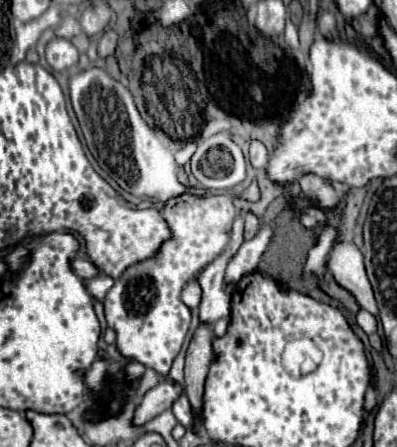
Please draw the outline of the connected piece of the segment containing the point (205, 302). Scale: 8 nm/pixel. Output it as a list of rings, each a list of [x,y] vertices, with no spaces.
[[[240,209],[234,225],[232,225],[232,239],[222,255],[218,255],[198,277],[198,283],[202,287],[202,303],[198,307],[200,311],[200,323],[214,325],[220,317],[230,315],[230,295],[226,293],[224,285],[224,269],[228,261],[234,257],[234,253],[240,249],[244,241],[244,211]]]

